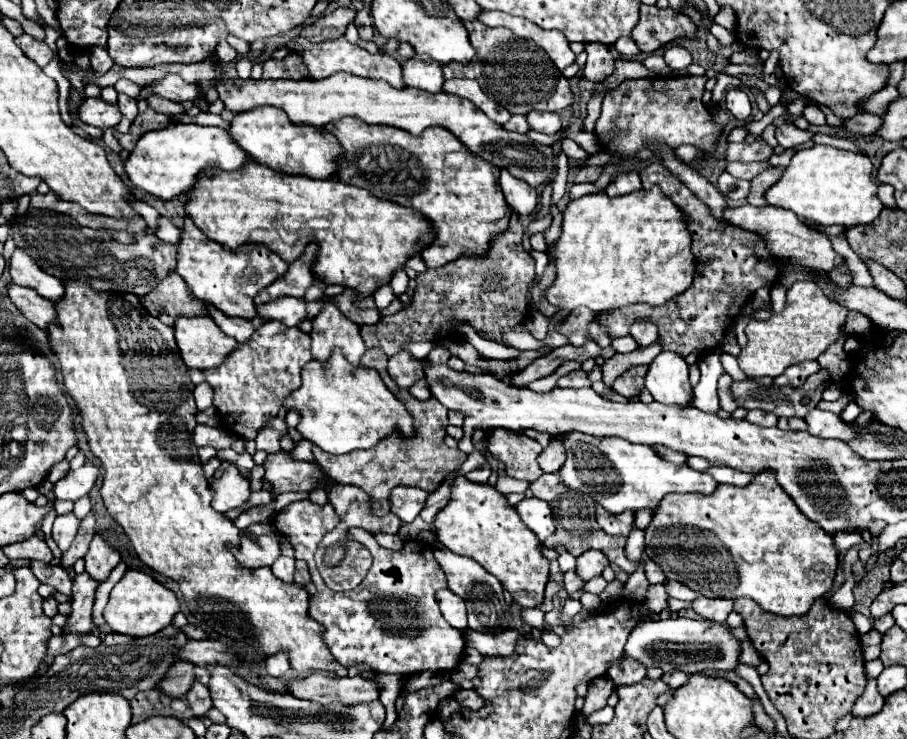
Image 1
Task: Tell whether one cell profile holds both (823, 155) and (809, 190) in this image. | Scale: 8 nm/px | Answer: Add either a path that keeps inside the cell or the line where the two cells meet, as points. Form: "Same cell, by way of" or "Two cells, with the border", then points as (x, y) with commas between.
Same cell, by way of (819, 173)

